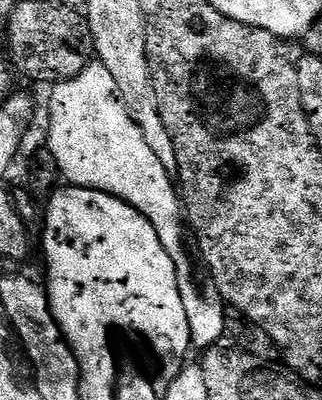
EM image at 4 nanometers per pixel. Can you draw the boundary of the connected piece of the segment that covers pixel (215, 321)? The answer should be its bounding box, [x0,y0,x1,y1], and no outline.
[46,63,225,351]

